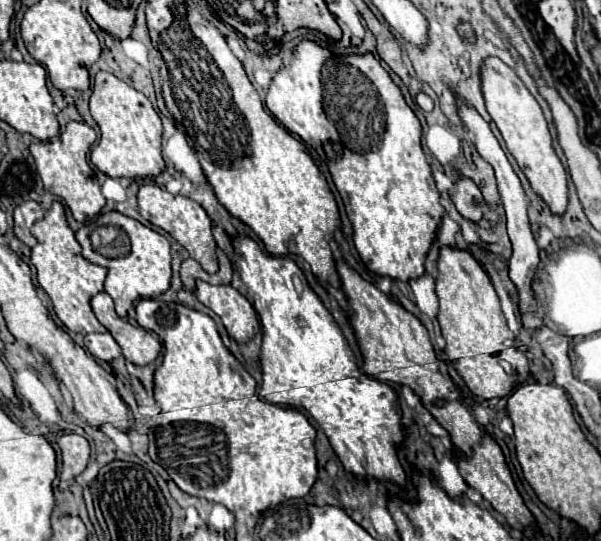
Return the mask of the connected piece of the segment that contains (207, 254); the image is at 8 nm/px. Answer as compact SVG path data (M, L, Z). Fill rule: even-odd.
M144 184L138 190L138 210L140 216L146 218L150 224L166 230L176 242L180 242L188 254L208 272L218 272L218 260L216 260L216 242L212 236L212 226L198 202L192 198L186 198L182 194L170 194L168 190L156 186L156 184Z

